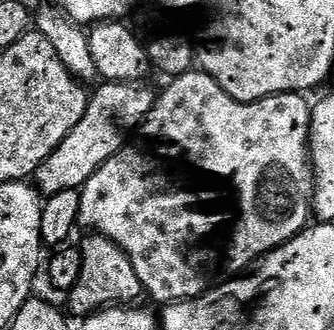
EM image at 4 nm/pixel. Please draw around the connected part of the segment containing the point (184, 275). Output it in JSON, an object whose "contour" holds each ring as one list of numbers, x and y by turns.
{"contour":[[191,71,191,72,189,72,189,73,185,73,185,74,184,74,184,75,180,75,180,76,179,76,179,77,176,77,176,78,173,78,173,80,171,80,171,81,170,81,170,82,169,82,169,84,170,84,170,86,168,86,168,87,167,87,167,89,166,89,166,90,164,90,164,91,163,91,163,93,161,93,161,92,159,92,159,93,158,93,158,94,157,94,157,97,156,97,156,100,155,100,155,103,154,103,154,106,153,106,153,107,152,107,152,111,151,111,151,112,150,112,150,113,149,113,149,115,148,115,148,116,147,116,147,117,146,117,146,119,145,119,145,121,143,121,143,122,142,122,142,124,141,124,141,126,140,126,140,132,139,132,139,133,138,133,138,134,137,134,137,136,135,136,135,137,134,137,134,138,133,138,133,140,131,140,131,141,130,141,130,142,129,142,129,144,127,144,127,146,126,146,126,148,125,148,125,149,122,149,122,150,121,150,121,151,119,151,119,153,118,153,118,154,116,154,116,155,115,155,115,156,114,156,114,157,113,157,113,158,112,158,112,159,108,159,108,160,107,160,107,161,105,161,105,162,104,162,104,164,103,164,103,165,102,165,102,166,100,166,100,168,99,168,99,169,98,169,98,170,96,170,96,172,94,172,94,174,93,174,93,175,92,175,92,179,88,179,88,180,87,180,87,181,86,181,86,183,85,183,85,185,83,185,83,186,82,186,82,188,81,188,81,190,80,190,80,192,81,192,81,195,82,195,82,202,81,202,81,203,80,203,80,215,79,215,79,216,78,216,78,225,79,225,79,226,81,226,81,228,83,228,83,227,84,227,84,228,86,228,86,231,89,231,89,232,90,232,90,233,99,233,99,234,100,234,100,235,104,235,104,236,105,236,105,237,107,237,107,238,108,238,108,239,110,239,110,240,112,240,112,241,114,241,114,242,115,242,115,243,116,243,116,247,120,247,120,251,124,251,124,255,128,255,128,259,132,259,132,267,136,267,136,275,140,275,140,283,141,283,141,284,142,284,142,287,143,287,143,290,144,290,144,293,145,293,145,296,146,296,146,297,147,297,147,298,148,298,148,297,149,297,149,296,150,296,150,297,151,297,151,299,152,299,152,300,154,300,154,301,159,301,159,303,160,303,160,304,159,304,159,306,162,306,162,307,165,307,165,306,168,306,168,305,172,305,172,304,174,304,174,302,176,302,176,301,193,301,193,300,194,300,194,298,195,298,195,297,201,297,201,296,202,296,202,294,204,294,204,293,208,293,208,292,210,292,210,290,211,290,211,289,213,289,213,288,215,288,215,287,217,287,217,286,219,286,219,285,221,285,221,284,222,284,222,282,224,282,224,281,229,281,229,280,231,280,231,279,233,279,233,278,235,278,235,277,237,277,237,276,239,276,239,275,242,275,242,274,245,274,245,273,246,273,246,272,247,272,247,270,249,270,249,269,250,269,250,268,251,268,251,266,253,266,253,265,254,265,254,264,255,264,255,262,257,262,257,261,258,261,258,260,259,260,259,259,261,259,261,258,263,258,263,257,265,257,265,256,266,256,266,254,268,254,268,253,271,253,271,251,272,251,272,250,273,250,273,249,278,249,278,248,279,248,279,247,281,247,281,246,282,246,282,245,283,245,283,244,284,244,284,243,288,243,288,242,289,242,289,241,290,241,290,240,291,240,291,239,292,239,292,238,293,238,293,237,295,237,295,236,296,236,296,235,297,235,297,233,301,233,301,232,302,232,302,230,303,230,303,229,305,229,305,228,307,228,307,226,309,226,309,225,310,225,310,224,311,224,311,221,312,221,312,206,313,206,313,203,314,203,314,171,313,171,313,169,311,169,311,167,310,167,310,147,309,147,309,143,310,143,310,110,311,110,311,108,312,108,312,105,311,105,311,102,309,102,309,103,308,103,308,102,306,102,306,101,305,101,305,100,306,100,306,99,307,99,307,98,306,98,306,97,305,97,305,96,303,96,303,94,300,94,300,93,279,93,279,94,278,94,278,96,276,96,276,97,265,97,265,98,264,98,264,99,260,99,260,100,259,100,259,101,248,101,248,102,244,102,244,101,237,101,237,100,236,100,236,99,232,99,232,95,228,95,228,91,224,91,224,87,220,87,220,83,216,83,216,79,212,79,212,75,208,75,208,74,207,74,207,73,203,73,203,72,201,72,201,71]]}

